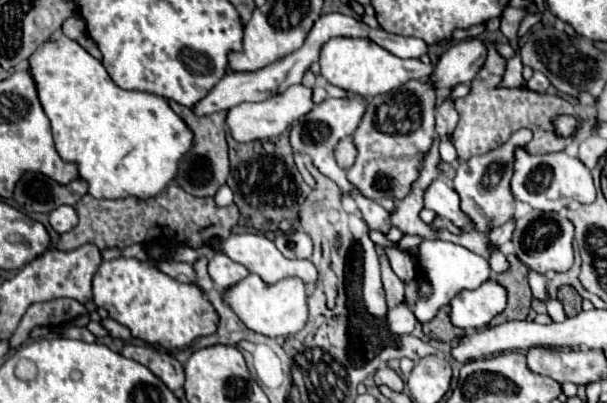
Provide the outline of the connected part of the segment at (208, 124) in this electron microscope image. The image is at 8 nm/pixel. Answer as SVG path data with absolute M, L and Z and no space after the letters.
M169 101L169 107L191 127L191 131L195 133L195 143L191 147L191 151L185 155L179 173L175 177L175 183L179 187L183 187L187 193L191 195L199 195L199 197L211 197L217 193L217 189L221 185L225 185L227 177L229 177L229 155L227 155L227 141L225 141L225 117L227 111L219 111L219 113L211 113L207 117L199 117L195 115L195 111L191 107L179 105L175 101Z

